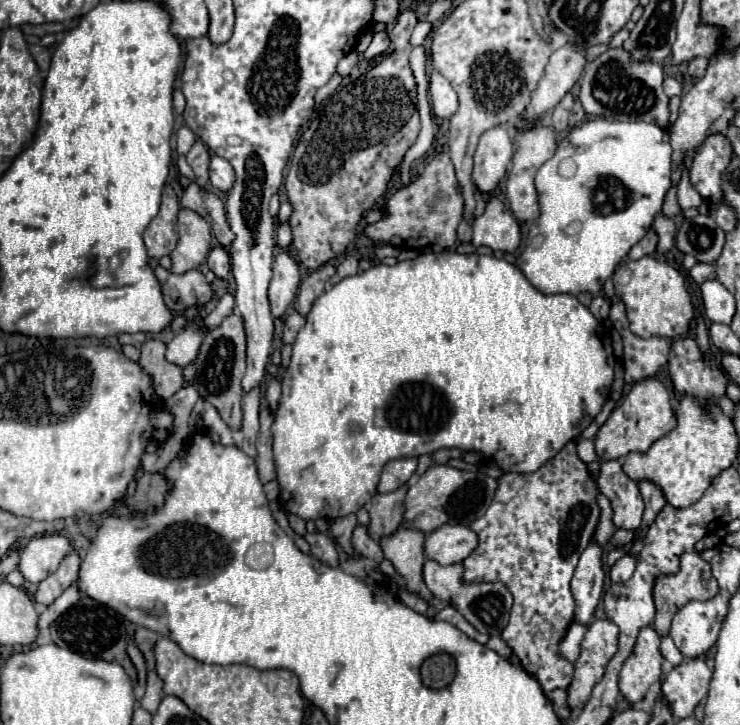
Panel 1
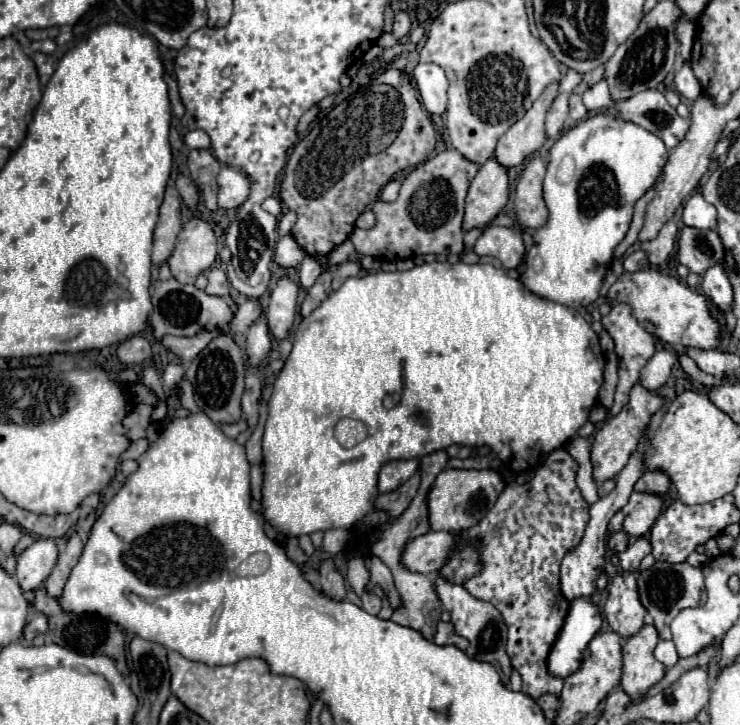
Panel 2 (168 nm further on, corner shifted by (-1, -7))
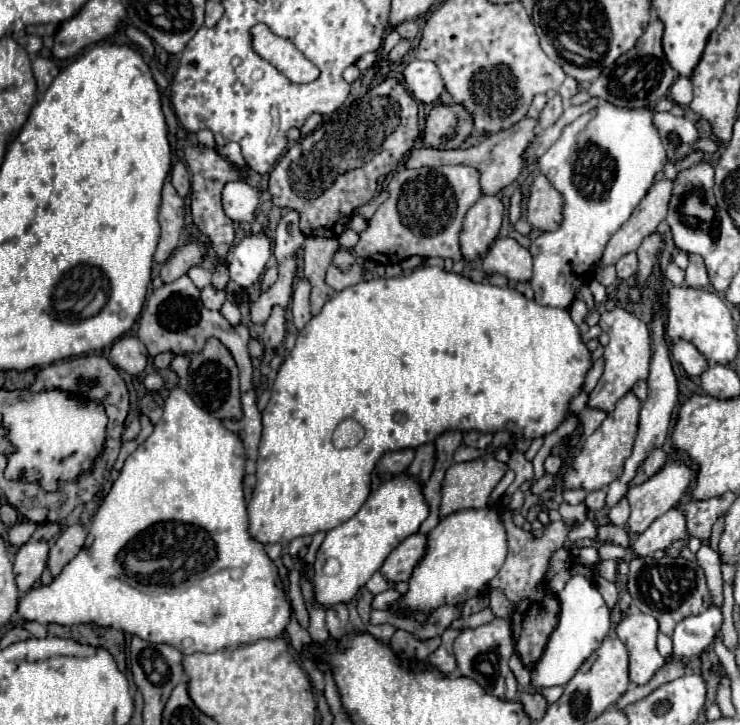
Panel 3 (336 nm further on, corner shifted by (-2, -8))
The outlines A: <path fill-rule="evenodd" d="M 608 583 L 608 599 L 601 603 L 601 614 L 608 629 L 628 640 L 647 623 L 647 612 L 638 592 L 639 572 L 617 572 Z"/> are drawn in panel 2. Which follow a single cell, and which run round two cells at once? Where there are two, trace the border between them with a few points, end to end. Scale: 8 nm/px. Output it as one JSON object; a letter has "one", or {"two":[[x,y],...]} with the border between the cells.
{"A":"one"}

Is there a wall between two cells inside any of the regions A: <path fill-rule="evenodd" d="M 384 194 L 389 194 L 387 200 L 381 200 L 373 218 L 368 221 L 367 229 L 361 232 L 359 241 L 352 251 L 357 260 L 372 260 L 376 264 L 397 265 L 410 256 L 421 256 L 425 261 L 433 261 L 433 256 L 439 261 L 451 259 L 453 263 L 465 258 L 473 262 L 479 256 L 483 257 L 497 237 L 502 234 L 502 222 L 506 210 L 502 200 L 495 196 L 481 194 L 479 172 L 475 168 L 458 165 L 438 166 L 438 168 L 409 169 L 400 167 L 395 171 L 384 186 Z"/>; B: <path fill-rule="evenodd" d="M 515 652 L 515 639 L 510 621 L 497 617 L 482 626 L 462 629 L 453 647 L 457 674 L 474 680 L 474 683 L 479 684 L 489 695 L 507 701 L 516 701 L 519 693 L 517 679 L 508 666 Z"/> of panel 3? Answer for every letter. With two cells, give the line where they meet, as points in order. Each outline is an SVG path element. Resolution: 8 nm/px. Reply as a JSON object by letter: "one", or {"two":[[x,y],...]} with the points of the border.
{"A":{"two":[[482,195],[465,212],[462,221],[459,232],[459,249],[462,256]]},"B":"one"}

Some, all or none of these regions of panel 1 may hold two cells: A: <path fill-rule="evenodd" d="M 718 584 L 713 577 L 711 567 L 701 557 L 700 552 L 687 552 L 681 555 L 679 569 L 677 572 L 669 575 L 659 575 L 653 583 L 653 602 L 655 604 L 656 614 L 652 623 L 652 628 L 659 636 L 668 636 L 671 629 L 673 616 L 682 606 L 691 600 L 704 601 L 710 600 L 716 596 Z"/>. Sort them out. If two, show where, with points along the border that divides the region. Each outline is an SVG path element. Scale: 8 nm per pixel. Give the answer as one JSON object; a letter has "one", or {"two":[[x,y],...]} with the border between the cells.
{"A":"one"}

